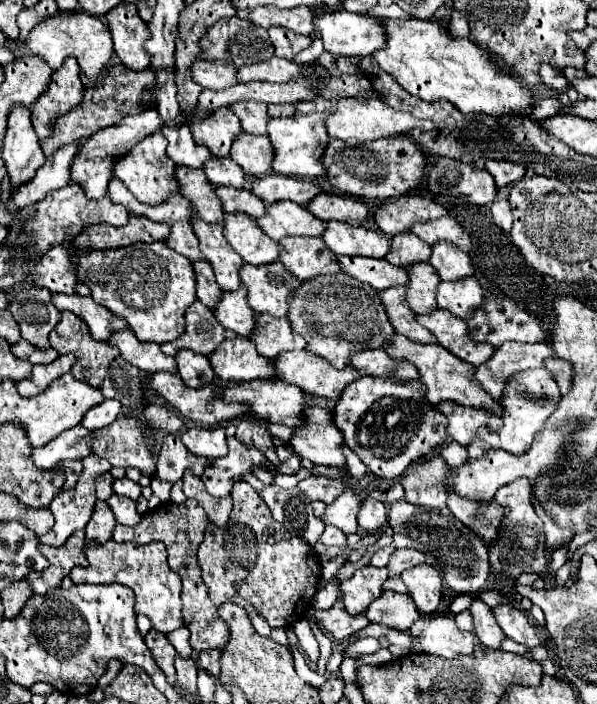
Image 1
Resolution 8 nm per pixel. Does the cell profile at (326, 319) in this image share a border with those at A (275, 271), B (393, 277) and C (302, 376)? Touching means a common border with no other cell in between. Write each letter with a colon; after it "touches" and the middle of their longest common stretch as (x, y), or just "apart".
A: touches (290, 297)
B: touches (359, 280)
C: touches (325, 360)

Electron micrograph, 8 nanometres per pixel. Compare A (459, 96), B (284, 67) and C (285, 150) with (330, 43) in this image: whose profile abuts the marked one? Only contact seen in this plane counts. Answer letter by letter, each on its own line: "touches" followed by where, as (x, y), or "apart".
A: touches (385, 36)
B: apart
C: apart

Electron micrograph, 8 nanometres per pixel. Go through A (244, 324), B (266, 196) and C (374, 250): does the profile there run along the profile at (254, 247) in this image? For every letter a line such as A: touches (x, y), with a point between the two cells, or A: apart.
A: apart
B: apart
C: apart

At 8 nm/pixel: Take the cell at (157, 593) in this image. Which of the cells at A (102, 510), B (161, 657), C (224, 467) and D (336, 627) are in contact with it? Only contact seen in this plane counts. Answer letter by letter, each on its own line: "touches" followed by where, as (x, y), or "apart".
A: touches (97, 542)
B: touches (159, 630)
C: apart
D: apart

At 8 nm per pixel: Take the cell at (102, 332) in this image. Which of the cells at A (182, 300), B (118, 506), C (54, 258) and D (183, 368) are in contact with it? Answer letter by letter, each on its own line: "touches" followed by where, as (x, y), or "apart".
A: touches (110, 310)
B: apart
C: touches (63, 292)
D: apart

